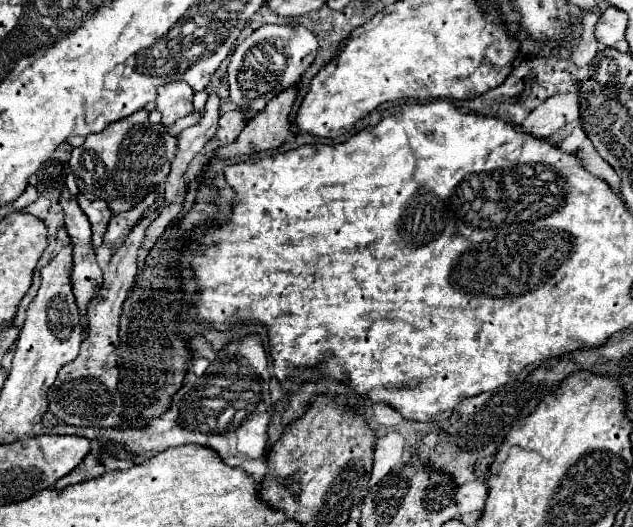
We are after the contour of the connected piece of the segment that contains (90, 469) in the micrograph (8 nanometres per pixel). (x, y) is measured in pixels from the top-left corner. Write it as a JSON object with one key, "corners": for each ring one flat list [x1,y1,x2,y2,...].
{"corners":[[89,452,87,458,81,462,81,466,77,466,77,470,73,470,73,474,67,474,65,478,61,478,61,482,57,482,57,486,53,490,55,492,61,492,67,486,73,486,73,484,79,484,79,482,87,482,87,480,99,478,103,474,105,474,103,464]]}

